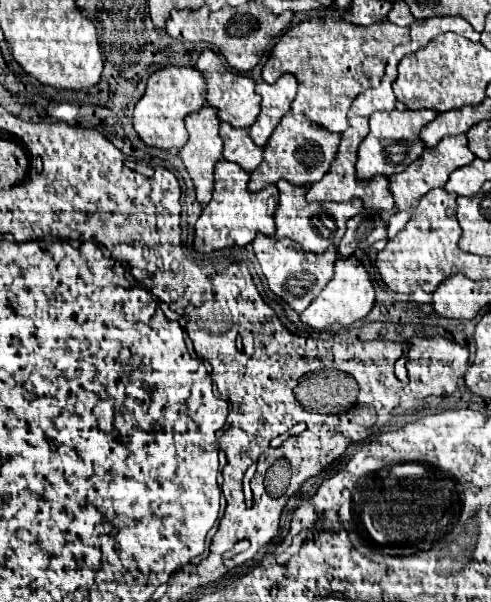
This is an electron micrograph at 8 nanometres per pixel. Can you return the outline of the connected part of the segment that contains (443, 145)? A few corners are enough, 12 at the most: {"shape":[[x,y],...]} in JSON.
{"shape":[[466,134],[426,148],[390,176],[398,212],[474,160]]}

